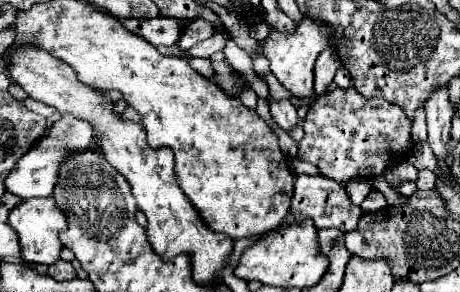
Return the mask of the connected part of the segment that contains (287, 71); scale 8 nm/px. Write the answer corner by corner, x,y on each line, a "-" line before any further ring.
304,16
296,22
292,34
284,34
272,26
268,26
268,38
262,44
262,54
270,60
270,72
278,78
278,82
290,90
294,96
312,96
314,94
314,74
312,68
316,58
324,48
330,46
330,26
324,20

